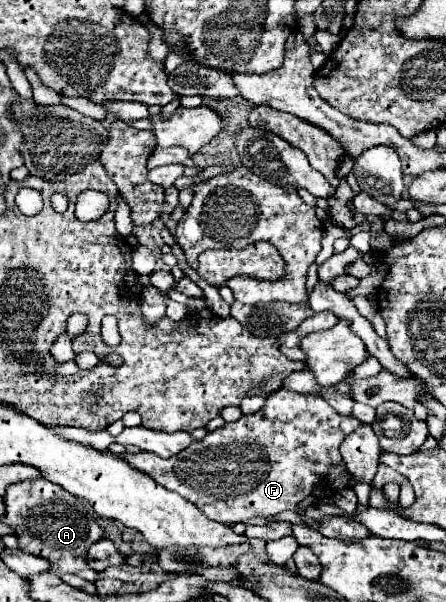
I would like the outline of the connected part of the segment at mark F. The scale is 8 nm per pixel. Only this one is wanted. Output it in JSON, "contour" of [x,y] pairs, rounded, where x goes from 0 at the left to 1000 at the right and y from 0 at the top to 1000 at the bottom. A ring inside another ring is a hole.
{"contour":[[[628,645],[628,648],[619,648],[614,654],[601,658],[596,674],[592,674],[587,681],[578,681],[578,684],[570,684],[570,688],[552,688],[552,691],[543,691],[538,698],[529,698],[525,704],[502,704],[498,711],[471,718],[457,731],[435,734],[430,741],[422,741],[422,744],[408,748],[404,754],[395,754],[390,761],[354,761],[350,754],[336,754],[336,751],[309,751],[309,754],[278,751],[278,754],[269,754],[269,761],[274,761],[278,767],[287,767],[291,774],[300,774],[305,781],[314,781],[314,784],[341,791],[341,794],[345,794],[354,804],[363,804],[368,811],[377,811],[377,814],[404,821],[408,827],[417,827],[422,834],[430,834],[435,841],[444,841],[471,864],[484,864],[484,867],[498,867],[498,870],[516,870],[516,874],[520,874],[520,870],[529,870],[529,867],[552,867],[552,864],[574,860],[574,857],[605,860],[605,857],[619,857],[619,854],[628,854],[628,850],[639,847],[664,847],[664,844],[668,844],[668,834],[700,817],[700,807],[704,807],[704,804],[731,804],[726,794],[731,794],[731,784],[735,784],[735,777],[740,777],[744,771],[771,774],[758,744],[762,744],[767,731],[776,731],[776,721],[789,721],[789,718],[803,711],[803,704],[812,704],[812,701],[798,698],[794,691],[762,691],[744,674],[735,674],[735,668],[726,664],[722,654],[668,654],[668,651]]]}

